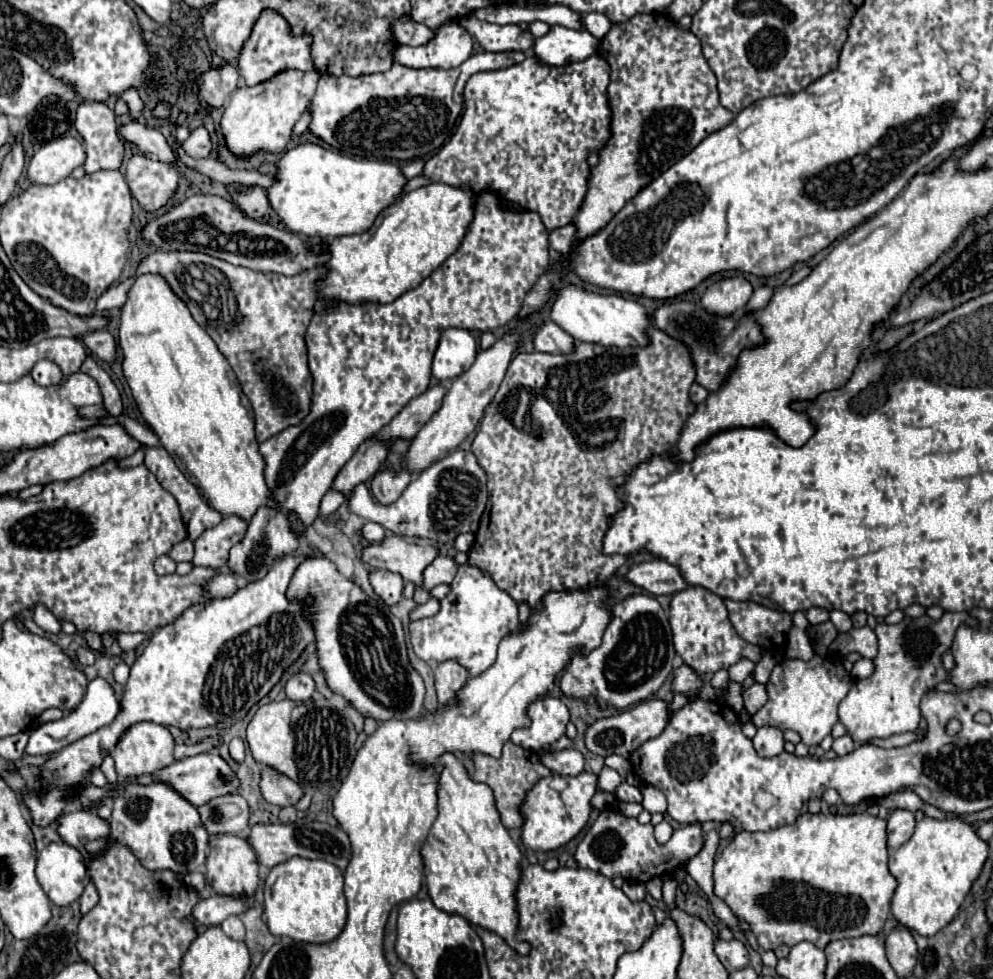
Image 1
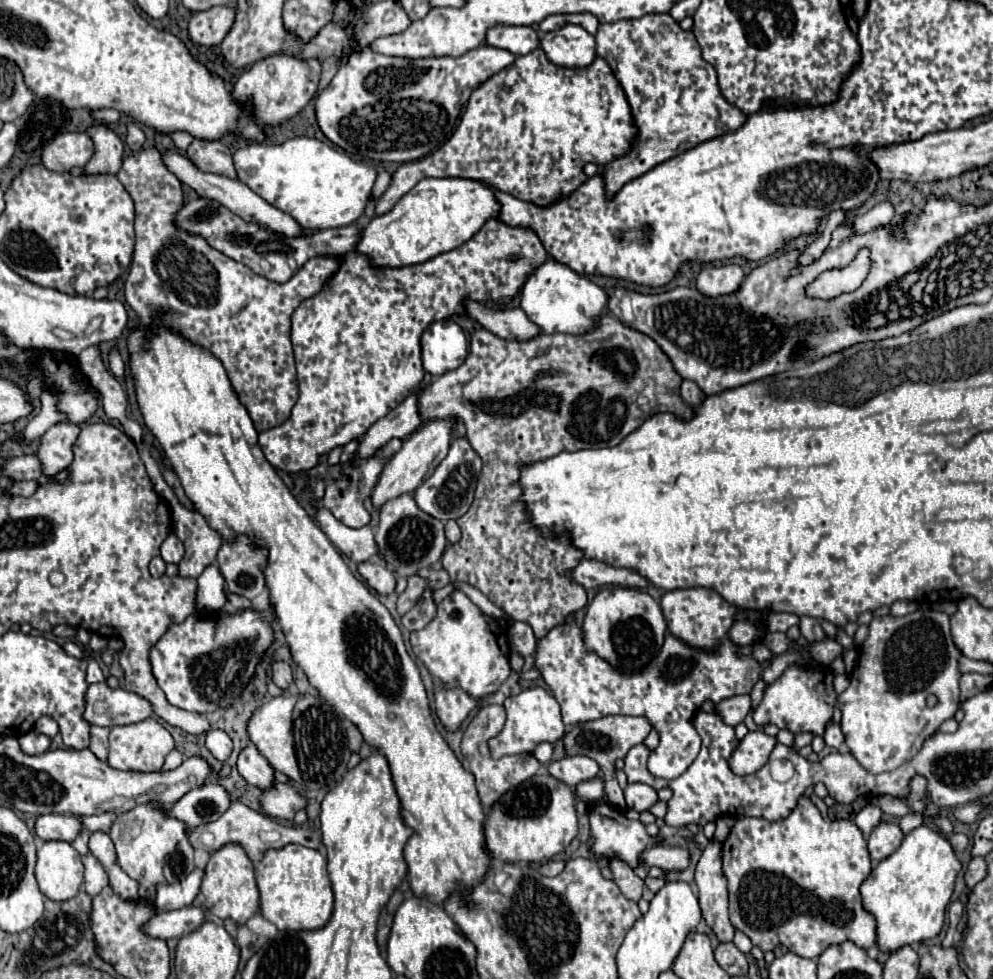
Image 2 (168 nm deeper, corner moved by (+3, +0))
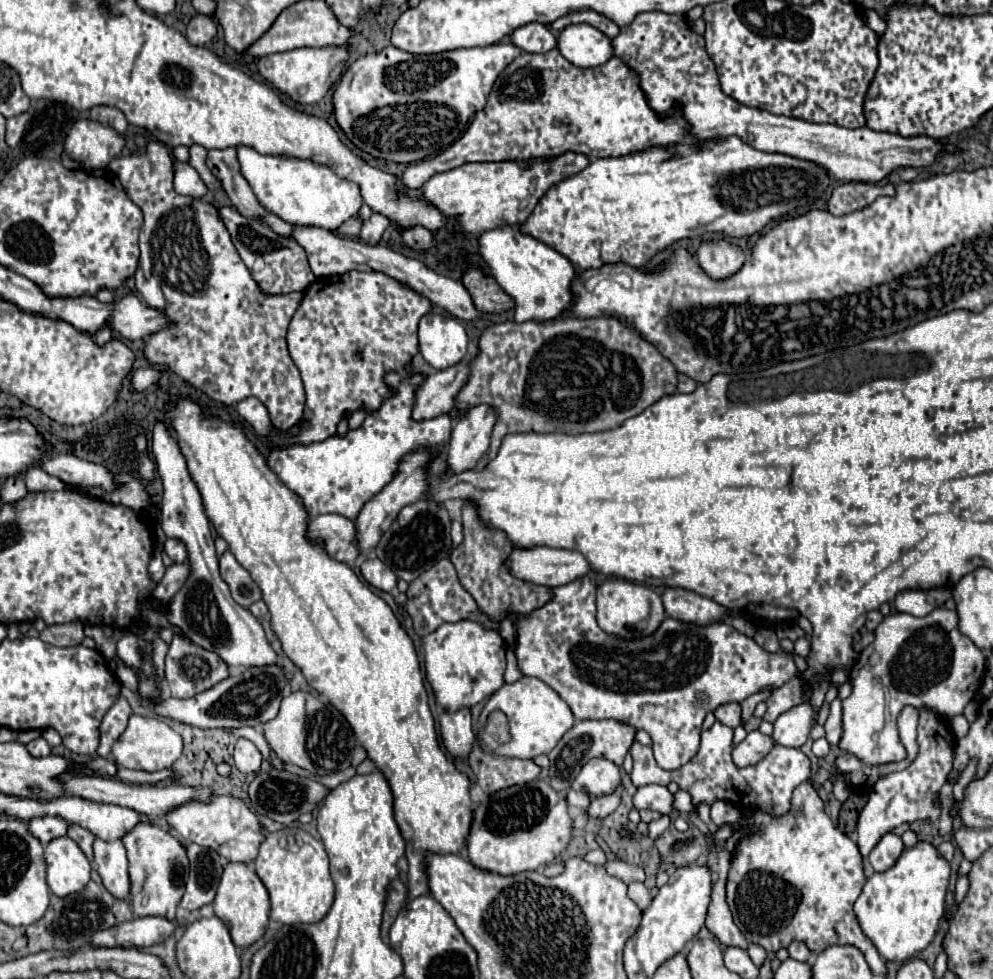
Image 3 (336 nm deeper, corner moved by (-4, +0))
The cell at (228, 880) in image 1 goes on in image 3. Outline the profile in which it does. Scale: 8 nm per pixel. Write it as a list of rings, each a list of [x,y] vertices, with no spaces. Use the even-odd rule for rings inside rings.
[[[227,864],[221,876],[221,884],[213,902],[215,914],[229,928],[233,944],[237,948],[249,948],[255,944],[267,930],[269,924],[269,894],[255,870],[247,864]]]

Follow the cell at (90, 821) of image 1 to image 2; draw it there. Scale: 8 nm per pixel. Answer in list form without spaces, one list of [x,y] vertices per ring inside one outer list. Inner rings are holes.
[[[44,814],[36,818],[36,836],[42,840],[72,842],[82,832],[82,822],[70,814]]]

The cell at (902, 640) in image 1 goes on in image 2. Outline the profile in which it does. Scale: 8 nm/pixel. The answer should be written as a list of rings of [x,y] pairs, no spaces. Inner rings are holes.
[[[916,610],[902,618],[882,616],[870,622],[870,634],[866,642],[858,648],[858,662],[850,674],[850,686],[838,696],[838,708],[842,710],[842,732],[846,744],[854,758],[872,774],[898,768],[902,762],[910,760],[924,744],[924,740],[938,730],[944,720],[954,718],[960,702],[960,652],[950,636],[950,616],[938,610]],[[936,694],[938,704],[934,708],[926,706],[926,696]]]

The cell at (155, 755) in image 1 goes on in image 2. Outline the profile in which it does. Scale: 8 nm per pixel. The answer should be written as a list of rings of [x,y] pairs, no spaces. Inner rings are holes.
[[[146,718],[136,724],[112,726],[110,728],[110,754],[108,764],[118,770],[138,770],[138,772],[156,772],[162,768],[168,752],[174,750],[174,738],[170,732],[156,720]]]

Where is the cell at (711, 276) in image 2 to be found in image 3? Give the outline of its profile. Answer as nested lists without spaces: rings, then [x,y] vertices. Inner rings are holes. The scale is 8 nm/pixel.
[[[711,240],[701,242],[701,246],[697,248],[697,258],[699,266],[711,278],[721,280],[735,274],[743,266],[745,252],[727,240]]]

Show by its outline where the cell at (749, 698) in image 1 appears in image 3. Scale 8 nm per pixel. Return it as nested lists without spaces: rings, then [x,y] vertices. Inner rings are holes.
[[[735,702],[723,704],[715,710],[715,718],[717,718],[717,722],[721,722],[729,728],[737,728],[741,724],[741,706]]]

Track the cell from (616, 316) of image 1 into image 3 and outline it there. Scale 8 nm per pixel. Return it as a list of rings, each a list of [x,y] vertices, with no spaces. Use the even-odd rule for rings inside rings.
[[[497,226],[485,230],[477,238],[479,254],[491,268],[495,280],[505,292],[515,298],[515,322],[525,320],[553,320],[565,312],[573,300],[569,288],[571,280],[577,274],[575,266],[559,252],[547,244],[535,240],[529,234],[523,234],[519,226]]]

